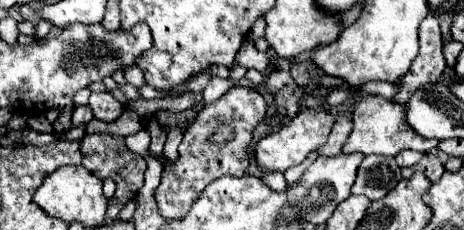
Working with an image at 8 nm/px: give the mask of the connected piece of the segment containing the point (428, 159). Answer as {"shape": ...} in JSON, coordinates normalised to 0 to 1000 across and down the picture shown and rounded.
{"shape":[[[918,670],[901,713],[884,722],[884,730],[866,730],[866,774],[884,774],[892,748],[914,748],[922,765],[927,791],[944,791],[948,765],[957,757],[957,722],[953,704],[944,696],[944,678],[931,678],[931,670]]]}

